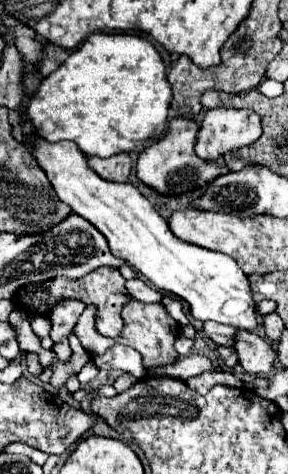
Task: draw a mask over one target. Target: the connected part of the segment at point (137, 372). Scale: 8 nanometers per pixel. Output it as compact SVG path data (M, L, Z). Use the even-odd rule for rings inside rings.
M114 344L108 352L104 354L90 354L92 362L100 368L100 370L124 370L136 378L144 378L146 376L146 370L142 366L142 358L140 358L140 352L128 348L128 346L122 346L122 344Z

